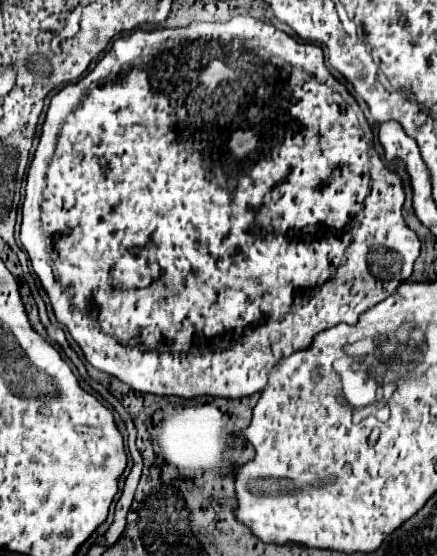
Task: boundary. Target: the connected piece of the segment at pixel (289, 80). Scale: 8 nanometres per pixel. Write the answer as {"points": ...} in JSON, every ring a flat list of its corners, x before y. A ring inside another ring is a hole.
{"points":[[233,17,227,23,193,21,181,29,161,27,123,33,113,41,111,49,103,55,103,59,99,59,93,71,89,71,77,83,65,85,57,95,53,95,41,125,37,151,27,173,21,243,29,255,33,271,49,295,57,321,69,329,85,359,95,369,117,377,141,393,175,395,183,399,201,395,249,397,267,385,267,375,281,357,307,349,313,337,329,327,339,323,355,325,363,311,387,299,401,281,409,279,413,263,421,251,421,241,405,225,401,213,403,201,405,191,401,175,375,151,369,121,347,87,339,83,325,67,319,45,299,43,275,25,253,17],[323,99,337,103,337,107,327,111,321,109],[233,133,251,133,251,139,259,143,245,155,235,155,229,147],[277,141,279,145,281,141,291,143,293,149,299,149,299,155,309,157,309,175,289,173,289,169,293,169,293,161,287,161,287,153,281,153,281,147,273,149,273,143,277,145]]}

